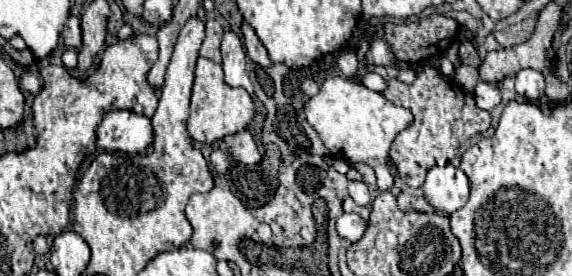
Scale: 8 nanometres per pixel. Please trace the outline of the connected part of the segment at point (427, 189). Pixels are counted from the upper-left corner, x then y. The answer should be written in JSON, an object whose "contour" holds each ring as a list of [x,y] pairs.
{"contour":[[[451,164],[435,166],[427,172],[423,196],[437,212],[449,216],[451,212],[463,208],[463,204],[467,202],[469,180],[459,168]]]}

